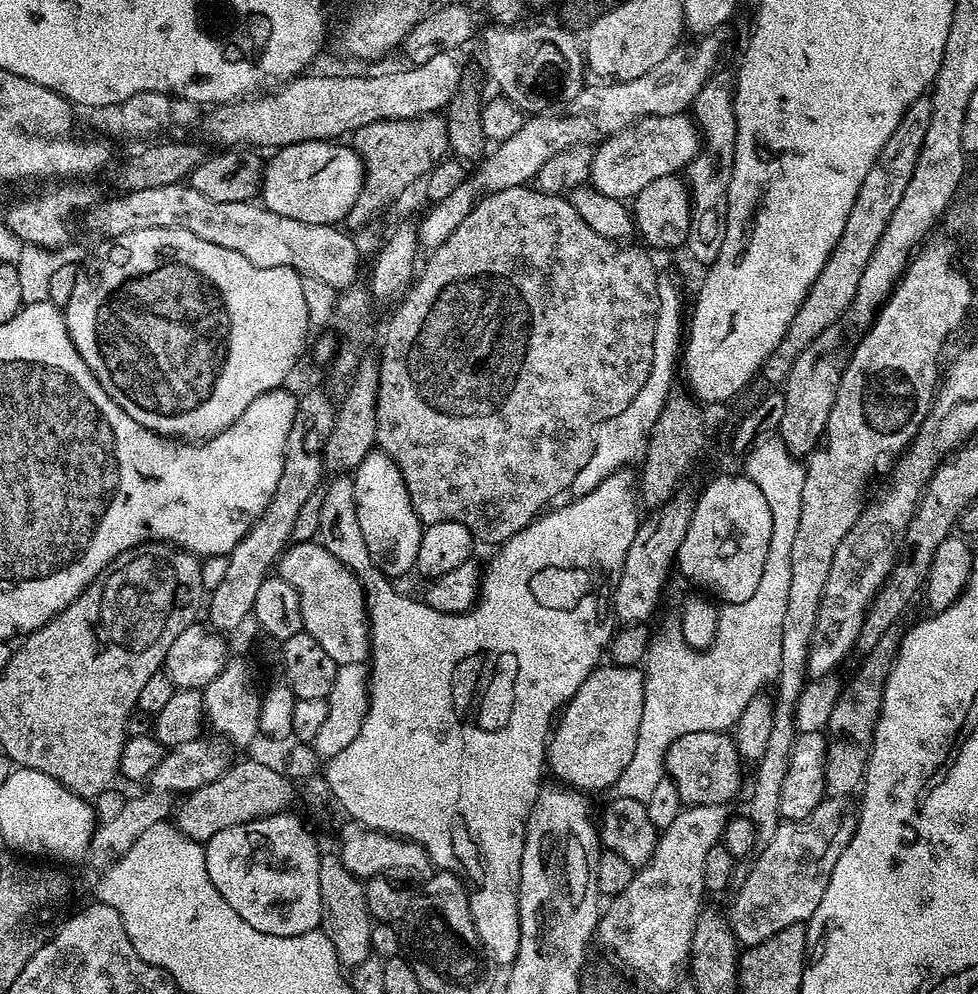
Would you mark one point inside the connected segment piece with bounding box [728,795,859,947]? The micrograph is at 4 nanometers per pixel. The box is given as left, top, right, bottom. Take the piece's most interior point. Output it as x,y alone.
788,879

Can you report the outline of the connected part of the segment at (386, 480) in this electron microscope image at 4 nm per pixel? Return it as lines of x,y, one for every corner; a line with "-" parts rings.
373,450
354,469
358,526
362,526
362,538
372,563
389,578
404,576
416,567
418,542
422,525
412,509
408,484
400,468
388,457
387,452

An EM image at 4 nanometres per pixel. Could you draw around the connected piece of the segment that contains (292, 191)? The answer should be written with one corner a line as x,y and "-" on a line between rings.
307,140
279,149
264,169
262,204
298,222
339,225
364,191
364,162
355,148
332,140

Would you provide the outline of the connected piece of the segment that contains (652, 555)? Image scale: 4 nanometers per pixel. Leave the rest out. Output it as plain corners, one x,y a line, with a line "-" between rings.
673,495
661,508
645,515
640,521
640,528
626,550
624,565
616,583
616,592
612,595
612,607
617,617
624,622
648,622
660,604
660,595
664,592
664,583
668,580
668,571
673,571
681,555
686,530
698,512
698,500
692,496

